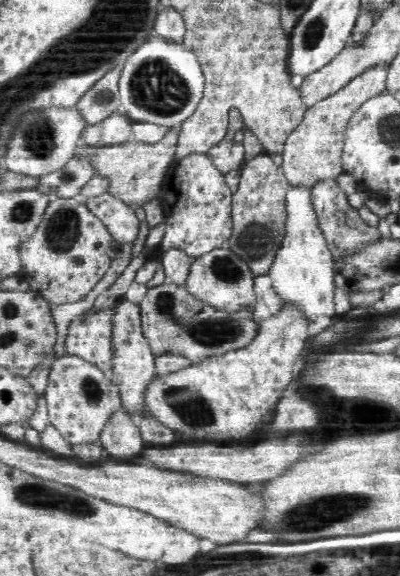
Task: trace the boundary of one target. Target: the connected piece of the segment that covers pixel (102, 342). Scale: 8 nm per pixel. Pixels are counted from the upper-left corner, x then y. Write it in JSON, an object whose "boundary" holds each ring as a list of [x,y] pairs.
{"boundary":[[[114,307],[93,312],[91,308],[87,313],[73,319],[65,338],[65,355],[75,354],[92,365],[98,366],[102,371],[110,373],[112,368],[112,315]]]}

